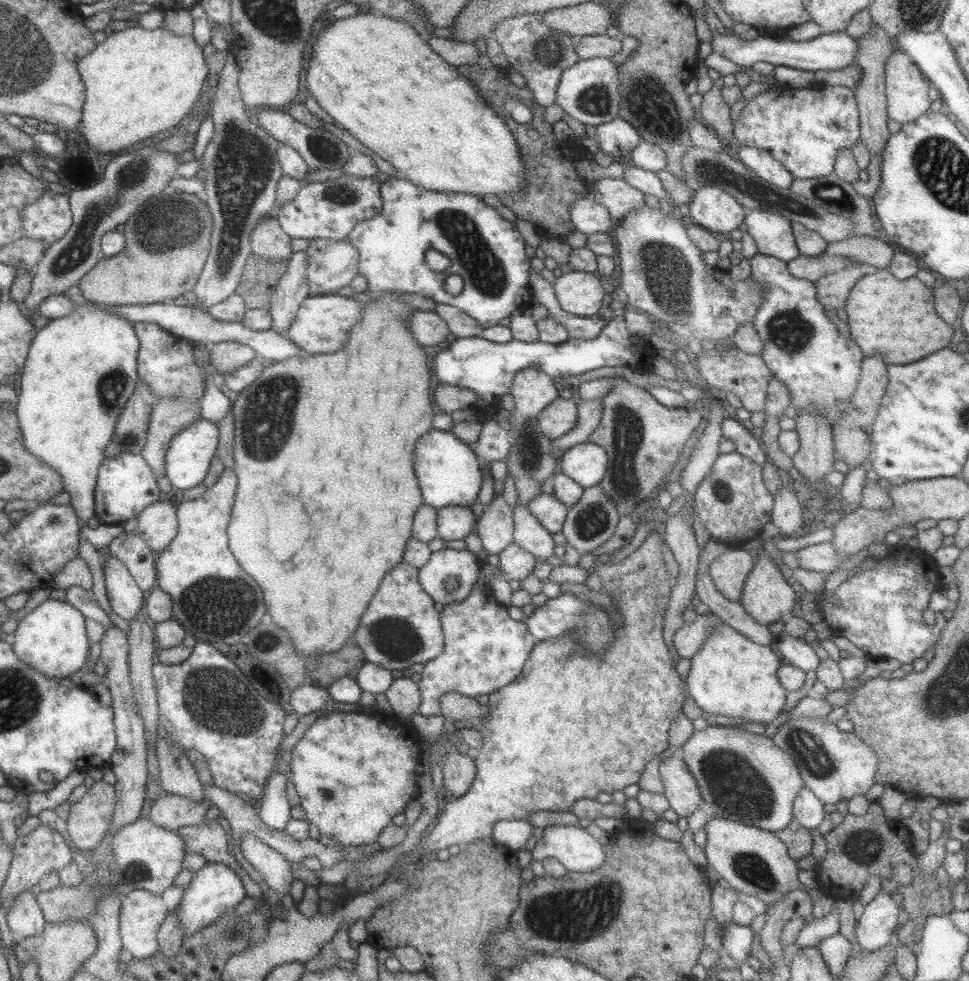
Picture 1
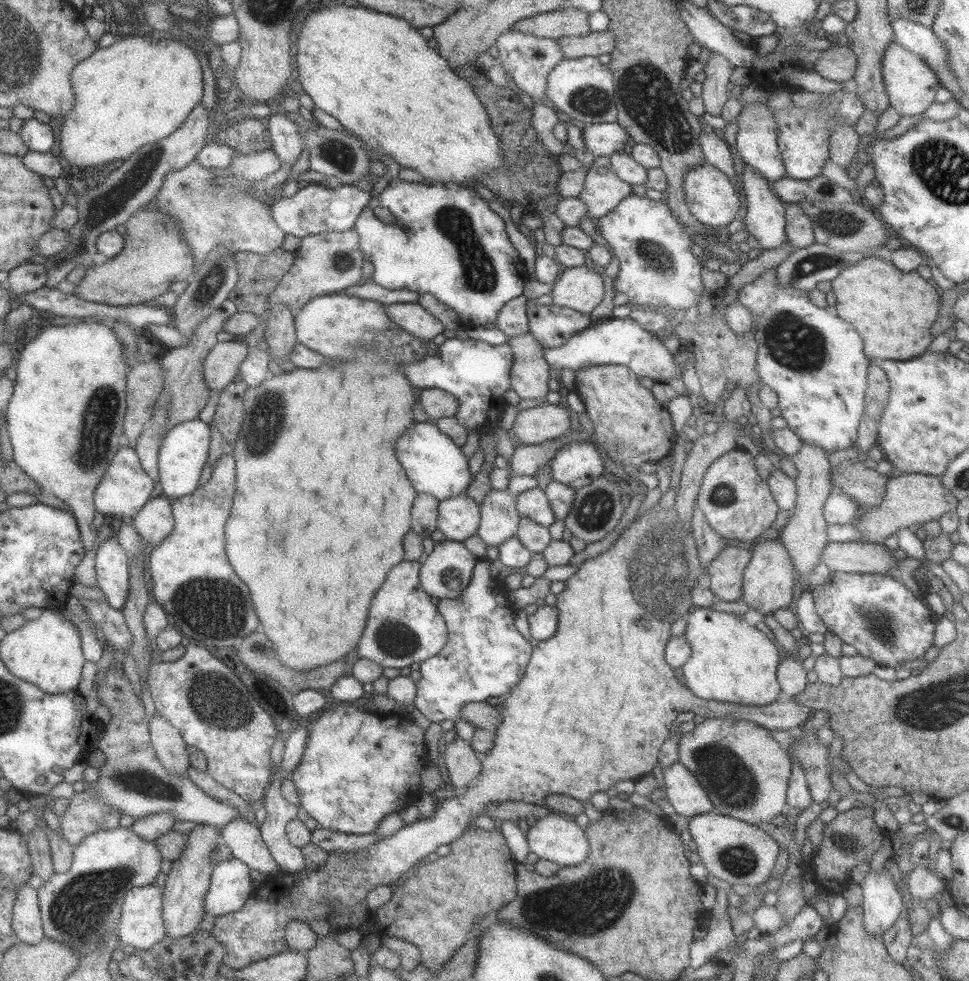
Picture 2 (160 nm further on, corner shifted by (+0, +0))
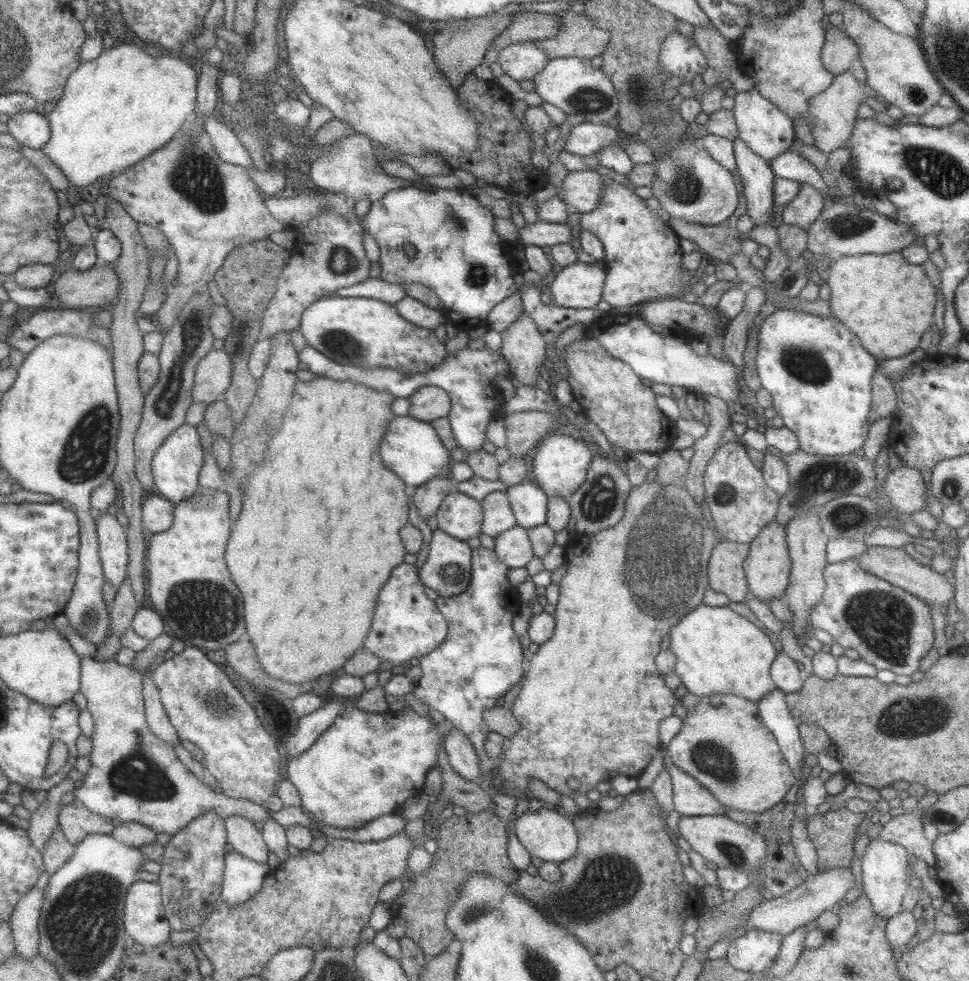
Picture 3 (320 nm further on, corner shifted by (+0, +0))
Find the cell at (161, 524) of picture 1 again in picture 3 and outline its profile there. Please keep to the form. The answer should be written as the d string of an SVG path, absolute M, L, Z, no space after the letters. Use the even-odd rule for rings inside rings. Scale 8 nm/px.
M154 495L143 501L143 523L147 535L168 530L174 520L175 503L162 495Z

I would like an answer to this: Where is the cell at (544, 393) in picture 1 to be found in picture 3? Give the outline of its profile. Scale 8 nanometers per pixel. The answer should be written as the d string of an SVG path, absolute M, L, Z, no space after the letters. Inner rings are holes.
M526 312L501 332L501 353L516 375L525 385L536 385L539 370L546 357L547 342L537 322Z

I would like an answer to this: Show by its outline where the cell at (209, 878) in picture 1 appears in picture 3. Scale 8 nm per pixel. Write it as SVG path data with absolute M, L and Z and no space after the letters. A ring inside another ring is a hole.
M234 849L225 854L221 899L230 906L250 900L272 874L268 863L256 862Z

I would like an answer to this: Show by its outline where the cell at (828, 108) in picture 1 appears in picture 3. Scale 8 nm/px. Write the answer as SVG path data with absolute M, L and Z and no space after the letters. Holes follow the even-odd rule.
M788 150L778 154L776 158L770 160L770 166L776 177L787 180L794 180L800 184L810 184L821 194L826 194L827 183L824 182L822 174L809 160L800 156L796 151Z

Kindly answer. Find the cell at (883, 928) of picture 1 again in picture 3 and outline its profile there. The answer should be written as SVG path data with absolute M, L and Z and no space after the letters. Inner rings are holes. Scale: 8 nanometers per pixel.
M877 837L870 839L861 857L865 895L870 899L875 913L881 917L889 919L903 910L905 894L912 882L906 875L908 866L911 866L908 854L909 852L900 844Z

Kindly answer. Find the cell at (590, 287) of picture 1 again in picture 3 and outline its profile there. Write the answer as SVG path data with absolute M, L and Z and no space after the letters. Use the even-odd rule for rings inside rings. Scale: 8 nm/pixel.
M576 262L562 268L551 285L552 303L564 308L594 308L602 298L607 271L598 263Z

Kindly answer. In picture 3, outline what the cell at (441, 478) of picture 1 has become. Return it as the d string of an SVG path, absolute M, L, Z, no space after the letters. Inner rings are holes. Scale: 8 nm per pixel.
M394 415L379 442L379 455L384 466L401 478L410 490L438 475L453 478L453 463L450 462L454 461L450 450L441 443L430 421L416 420L408 415Z

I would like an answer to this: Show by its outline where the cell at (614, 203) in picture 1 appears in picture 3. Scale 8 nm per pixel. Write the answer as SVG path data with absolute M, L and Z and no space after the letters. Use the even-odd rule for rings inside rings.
M594 170L570 172L564 178L557 195L560 195L559 198L567 204L571 212L587 213L597 207L604 184L608 181L606 176L601 176Z

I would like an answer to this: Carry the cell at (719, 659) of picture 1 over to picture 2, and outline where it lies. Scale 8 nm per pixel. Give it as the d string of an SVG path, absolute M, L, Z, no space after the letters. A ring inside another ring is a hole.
M700 607L686 620L686 641L691 648L689 660L681 667L685 685L698 698L722 701L729 705L767 705L782 692L777 679L780 650L764 632L750 626L732 613Z

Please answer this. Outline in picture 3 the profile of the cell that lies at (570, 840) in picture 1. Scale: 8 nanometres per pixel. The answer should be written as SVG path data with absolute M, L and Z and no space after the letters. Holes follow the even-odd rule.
M543 805L539 810L528 809L516 818L515 830L522 846L528 850L531 856L537 856L546 862L568 860L574 856L578 848L578 831L573 825L572 818L559 814L556 807Z

